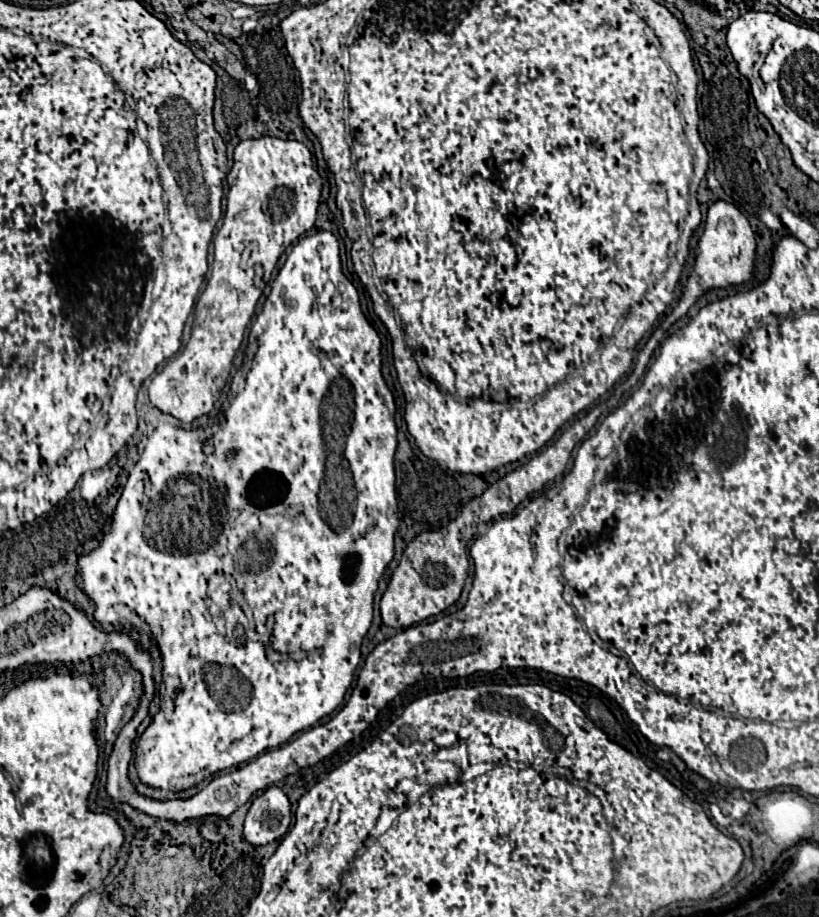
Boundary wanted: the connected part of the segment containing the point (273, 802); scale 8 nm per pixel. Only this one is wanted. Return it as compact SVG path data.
M280 787L264 789L250 805L244 821L244 839L250 845L268 845L286 835L292 821L290 801Z

